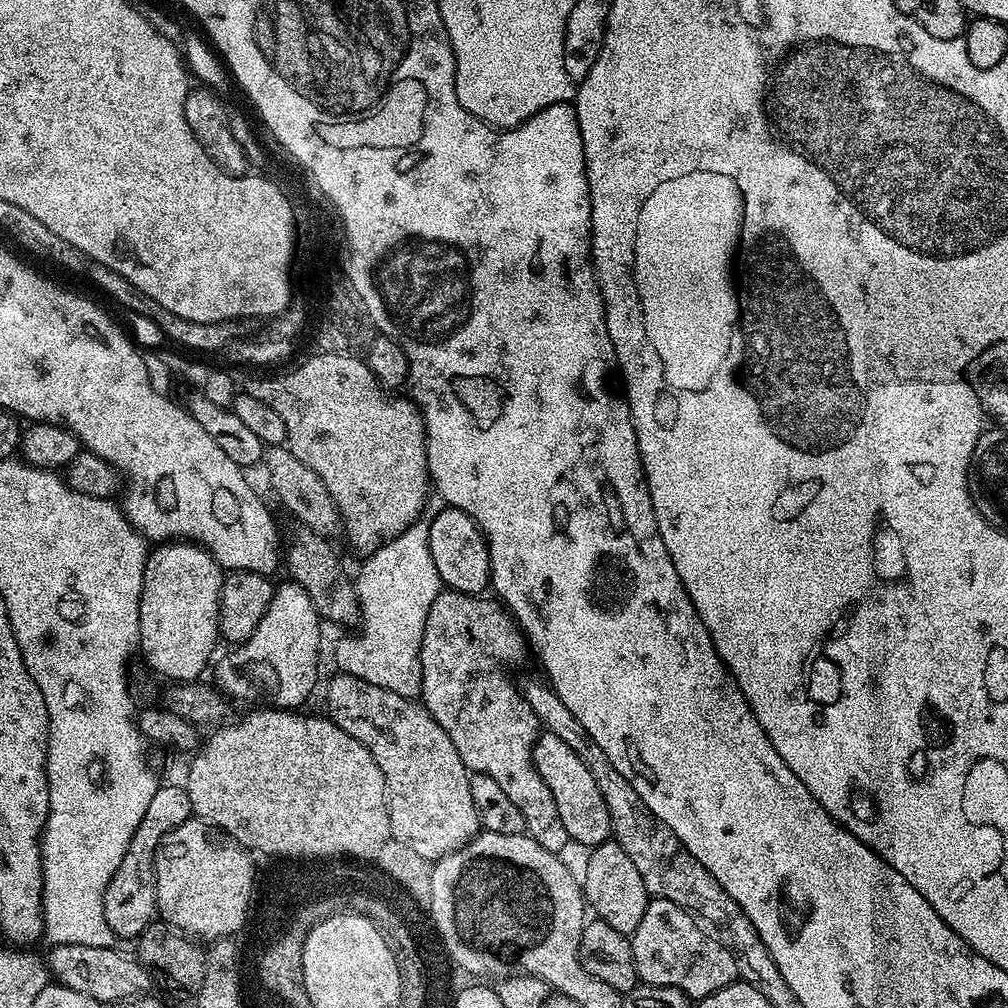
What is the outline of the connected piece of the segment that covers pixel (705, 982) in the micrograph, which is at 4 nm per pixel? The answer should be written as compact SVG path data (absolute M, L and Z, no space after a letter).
M649 899L646 914L642 914L642 922L638 922L638 930L632 932L630 939L636 975L643 983L677 988L699 1002L737 979L735 958L719 942L707 936L700 921L669 900Z

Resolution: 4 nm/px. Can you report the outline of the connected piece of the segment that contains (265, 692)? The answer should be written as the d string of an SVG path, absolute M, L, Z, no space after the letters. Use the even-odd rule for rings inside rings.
M287 582L275 589L272 601L258 624L258 630L250 634L250 638L243 644L235 645L229 656L217 659L215 687L219 688L229 701L245 700L248 706L271 706L285 710L296 710L312 696L316 688L316 679L320 676L320 627L322 621L316 612L314 602L310 602L310 594L302 590L302 586L295 582Z

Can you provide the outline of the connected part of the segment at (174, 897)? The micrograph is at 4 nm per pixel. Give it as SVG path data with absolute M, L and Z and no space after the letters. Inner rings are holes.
M193 818L182 822L160 840L160 847L156 850L156 907L163 923L171 924L189 937L215 942L221 938L235 937L244 919L248 914L250 916L254 904L252 883L258 878L258 868L248 868L248 860L244 859L243 854L207 843L205 831L205 825Z

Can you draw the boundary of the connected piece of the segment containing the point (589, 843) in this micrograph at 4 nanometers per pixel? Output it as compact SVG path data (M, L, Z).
M541 731L536 737L536 745L532 748L534 766L538 774L542 774L542 782L550 786L550 794L554 794L554 802L558 805L558 818L566 825L569 841L585 844L591 850L597 844L604 843L612 836L610 826L610 810L606 810L606 802L602 802L602 794L598 790L598 782L594 782L594 774L586 770L586 762L558 738L558 734Z

